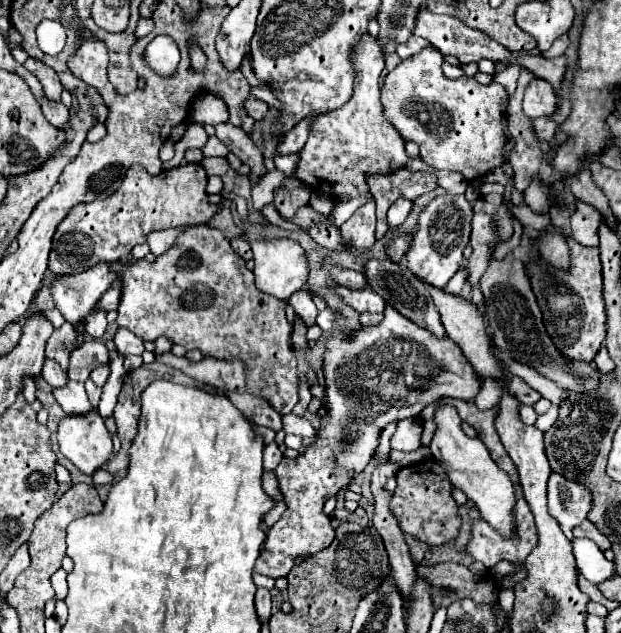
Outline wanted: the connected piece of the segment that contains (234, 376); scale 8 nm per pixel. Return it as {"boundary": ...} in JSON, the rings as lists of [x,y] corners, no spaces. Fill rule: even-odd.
{"boundary":[[[164,353],[162,357],[156,357],[158,361],[180,369],[182,373],[190,375],[192,379],[212,385],[220,391],[244,391],[246,389],[246,365],[238,359],[214,359],[214,357],[202,357],[202,361],[194,363],[186,357],[176,357],[172,353]]]}

